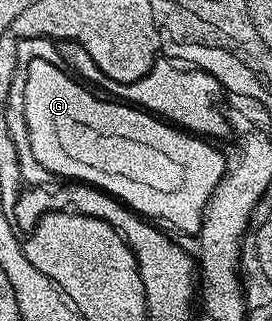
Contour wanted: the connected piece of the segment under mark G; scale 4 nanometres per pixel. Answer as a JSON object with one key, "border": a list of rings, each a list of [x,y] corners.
{"border":[[[20,61],[20,63],[18,63],[18,73],[20,73],[20,71],[28,71],[28,73],[30,73],[30,83],[24,81],[24,129],[26,129],[26,141],[28,141],[28,149],[30,149],[30,155],[34,157],[34,161],[36,161],[48,175],[52,175],[52,179],[54,179],[54,183],[56,183],[56,187],[48,191],[50,195],[52,195],[54,191],[60,191],[60,189],[82,187],[82,189],[91,189],[92,192],[95,193],[101,191],[102,195],[109,196],[122,210],[133,213],[136,216],[136,220],[143,220],[145,224],[150,227],[168,231],[171,230],[171,225],[177,225],[180,229],[186,228],[187,225],[190,227],[199,226],[200,220],[196,218],[196,213],[200,213],[200,205],[204,205],[204,197],[208,197],[208,189],[212,189],[212,185],[216,185],[216,177],[220,177],[220,157],[216,157],[216,153],[212,153],[212,149],[208,149],[208,145],[200,145],[200,141],[188,141],[188,137],[180,137],[180,133],[168,133],[168,129],[164,129],[164,125],[156,125],[156,121],[148,121],[148,117],[144,117],[141,113],[132,113],[132,109],[124,109],[124,105],[116,105],[116,101],[112,101],[112,97],[108,97],[108,89],[98,87],[96,91],[90,91],[90,89],[86,89],[84,81],[74,79],[74,77],[70,77],[70,75],[60,75],[60,73],[64,73],[64,71],[60,71],[58,67],[50,67],[50,65],[46,65],[46,63],[42,63],[42,61]]]}

